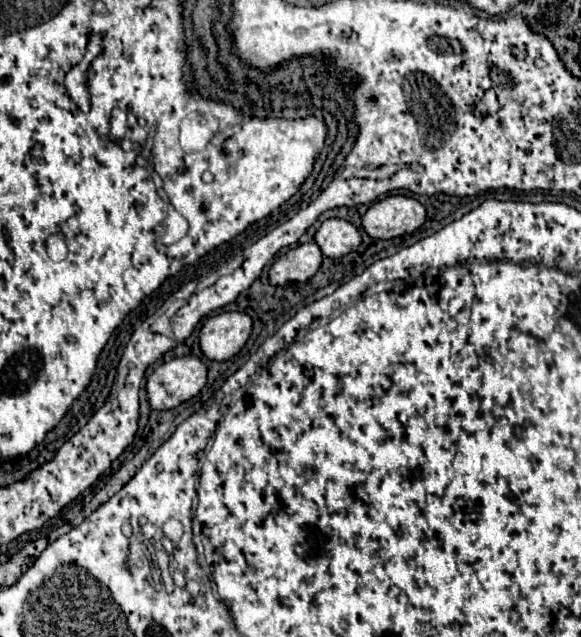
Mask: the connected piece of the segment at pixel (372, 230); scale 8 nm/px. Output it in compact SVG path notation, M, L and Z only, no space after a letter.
M387 196L375 202L363 216L361 226L371 238L387 240L415 232L427 218L425 206L411 196Z

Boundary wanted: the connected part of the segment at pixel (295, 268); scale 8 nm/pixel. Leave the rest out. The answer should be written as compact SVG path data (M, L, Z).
M315 242L299 244L273 262L269 270L269 280L275 286L307 282L321 268L321 260L323 252Z

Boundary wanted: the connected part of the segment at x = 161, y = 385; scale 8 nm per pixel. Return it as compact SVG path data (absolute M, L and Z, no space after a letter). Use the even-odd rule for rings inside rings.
M197 356L173 358L147 378L149 404L155 410L175 408L197 396L207 380L207 366Z

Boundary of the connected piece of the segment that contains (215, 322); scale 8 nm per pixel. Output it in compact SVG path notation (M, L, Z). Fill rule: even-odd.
M221 312L207 318L201 328L199 344L207 358L229 360L235 356L251 334L251 316L245 312Z

